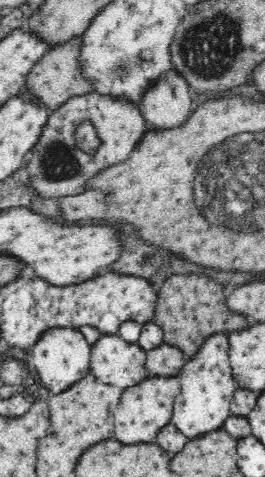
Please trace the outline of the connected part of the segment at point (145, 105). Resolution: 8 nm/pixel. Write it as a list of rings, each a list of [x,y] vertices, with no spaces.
[[[171,68],[159,75],[157,83],[152,83],[149,91],[142,95],[141,113],[153,127],[171,129],[181,125],[191,113],[191,95],[185,76]]]

